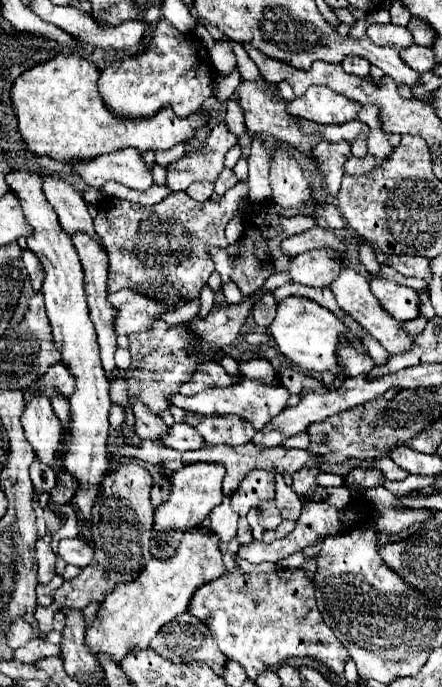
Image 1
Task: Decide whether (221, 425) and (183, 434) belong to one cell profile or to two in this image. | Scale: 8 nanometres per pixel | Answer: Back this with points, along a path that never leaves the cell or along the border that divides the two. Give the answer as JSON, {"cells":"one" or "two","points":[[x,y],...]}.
{"cells":"two","points":[[185,421],[189,425],[196,427],[197,433],[200,433],[201,437],[204,438],[206,446]]}

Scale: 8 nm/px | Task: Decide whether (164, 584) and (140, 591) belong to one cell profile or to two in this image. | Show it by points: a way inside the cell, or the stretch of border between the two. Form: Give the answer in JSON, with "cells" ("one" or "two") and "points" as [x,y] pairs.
{"cells":"one","points":[[155,594]]}

